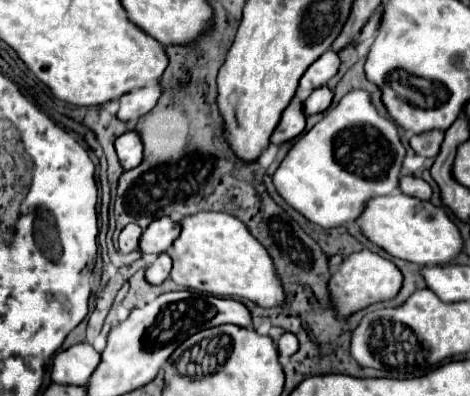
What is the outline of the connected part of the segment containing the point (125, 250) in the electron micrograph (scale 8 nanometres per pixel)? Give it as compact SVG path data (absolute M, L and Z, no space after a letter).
M127 224L123 228L123 232L119 234L119 252L121 254L129 254L129 252L137 250L141 234L143 234L143 230L137 224Z

